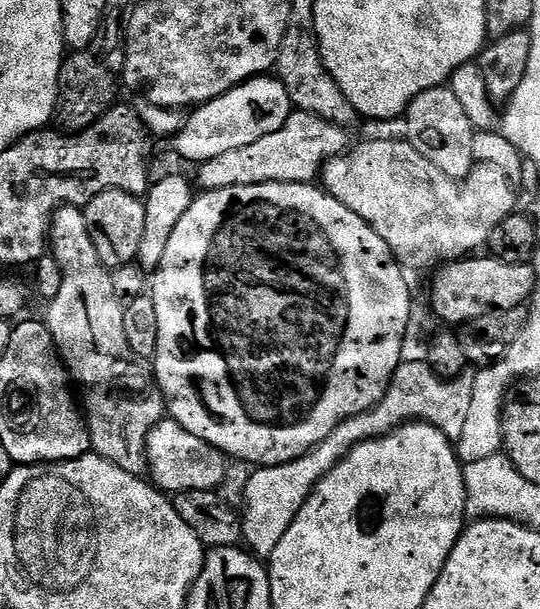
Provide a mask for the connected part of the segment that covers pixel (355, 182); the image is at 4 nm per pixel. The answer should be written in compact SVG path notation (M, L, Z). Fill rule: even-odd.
M405 139L399 141L366 141L363 145L358 145L349 151L331 158L330 161L322 165L320 169L320 181L327 193L331 193L333 197L340 203L344 203L344 207L348 207L356 215L360 215L360 219L364 219L371 227L380 235L380 239L384 239L384 243L388 243L388 247L393 251L394 256L398 258L403 266L409 265L426 265L429 261L438 261L449 263L455 259L465 258L467 255L473 254L475 251L489 242L492 231L496 231L496 223L500 223L510 213L515 212L514 205L514 189L510 186L512 180L511 174L504 172L498 165L475 164L474 167L461 179L455 179L444 175L444 171L440 171L440 167L436 167L424 155L420 155L420 151L416 151L416 147L412 147L410 142Z

